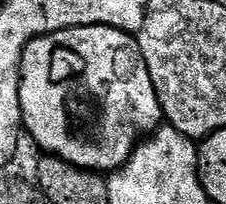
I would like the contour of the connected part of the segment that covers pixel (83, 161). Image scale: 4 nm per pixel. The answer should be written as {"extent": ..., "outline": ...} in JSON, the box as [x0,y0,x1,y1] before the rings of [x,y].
{"extent":[20,26,164,172],"outline":[[[72,26],[68,30],[59,30],[53,34],[44,34],[40,38],[35,38],[24,49],[24,59],[20,65],[20,103],[24,117],[23,129],[27,137],[29,134],[44,149],[45,155],[60,158],[71,166],[77,166],[79,170],[93,172],[116,172],[127,166],[141,139],[159,130],[164,117],[164,109],[160,107],[156,89],[150,80],[150,72],[146,68],[146,60],[140,51],[139,41],[133,35],[127,34],[125,30],[115,30],[109,26]]]}

